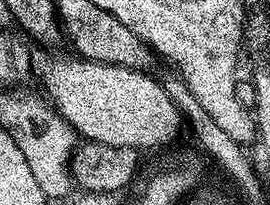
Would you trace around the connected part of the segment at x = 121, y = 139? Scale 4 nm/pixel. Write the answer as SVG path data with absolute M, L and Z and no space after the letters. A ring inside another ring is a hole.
M76 55L70 57L41 57L37 61L37 77L41 80L40 88L54 109L73 124L74 129L85 141L98 141L111 147L131 147L138 151L150 149L156 151L168 146L173 136L183 129L181 110L163 91L156 76L148 77L148 72L128 69L118 65L104 65L84 60Z

